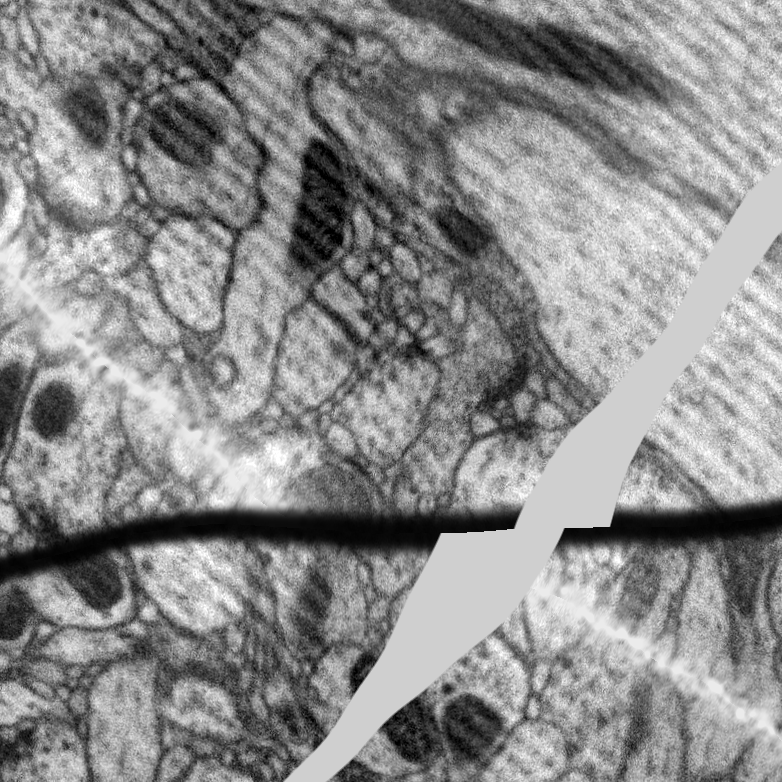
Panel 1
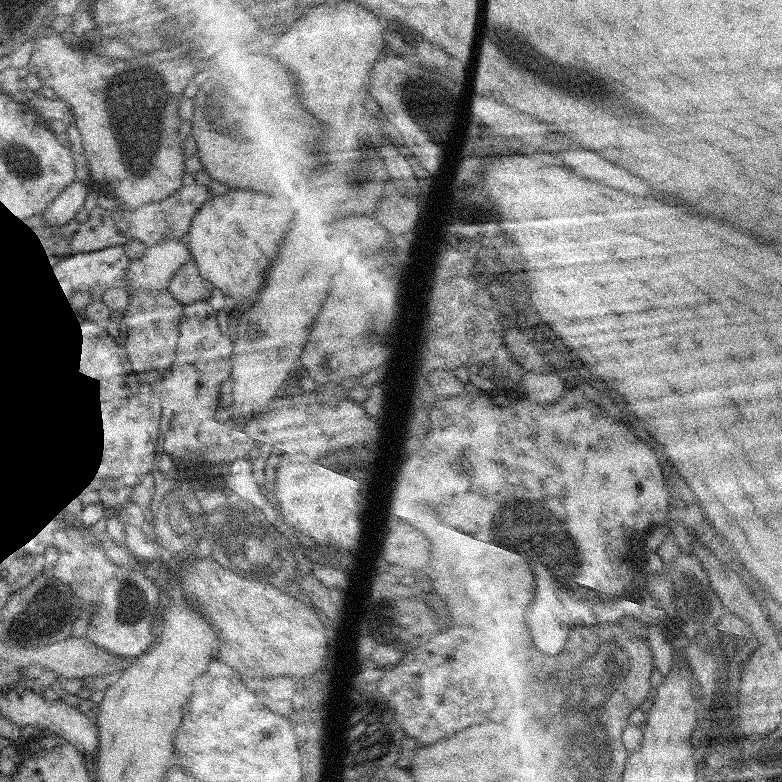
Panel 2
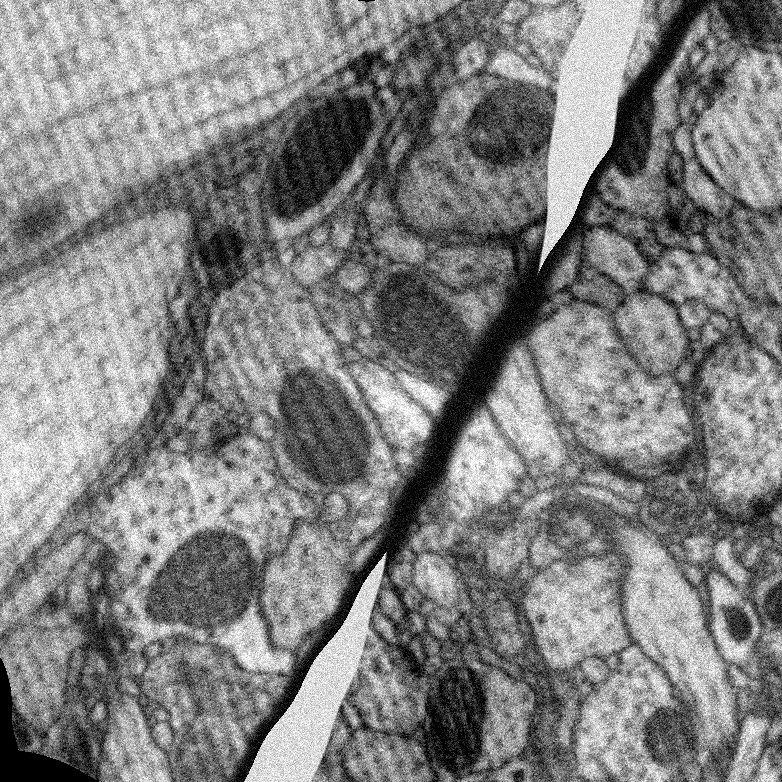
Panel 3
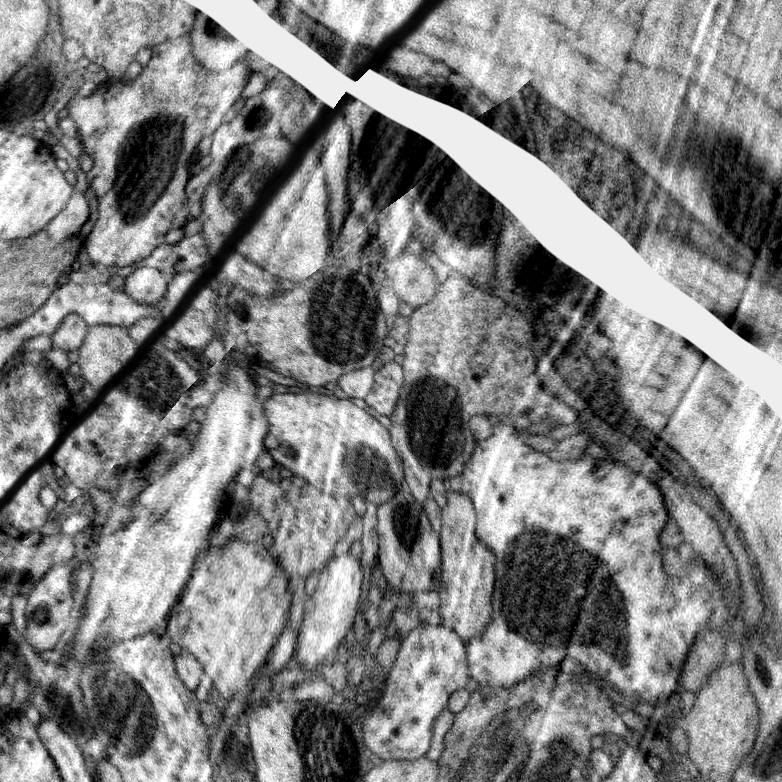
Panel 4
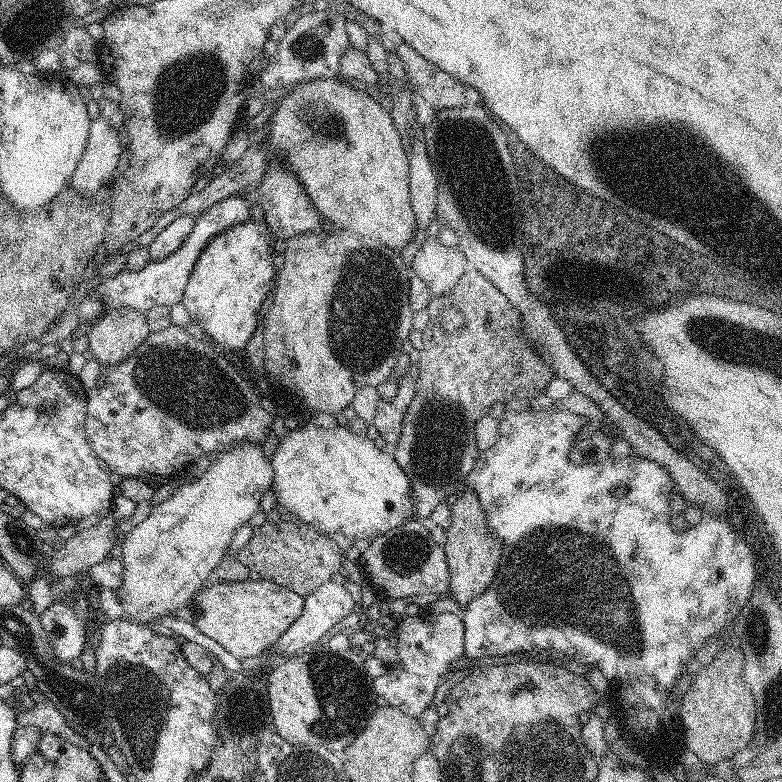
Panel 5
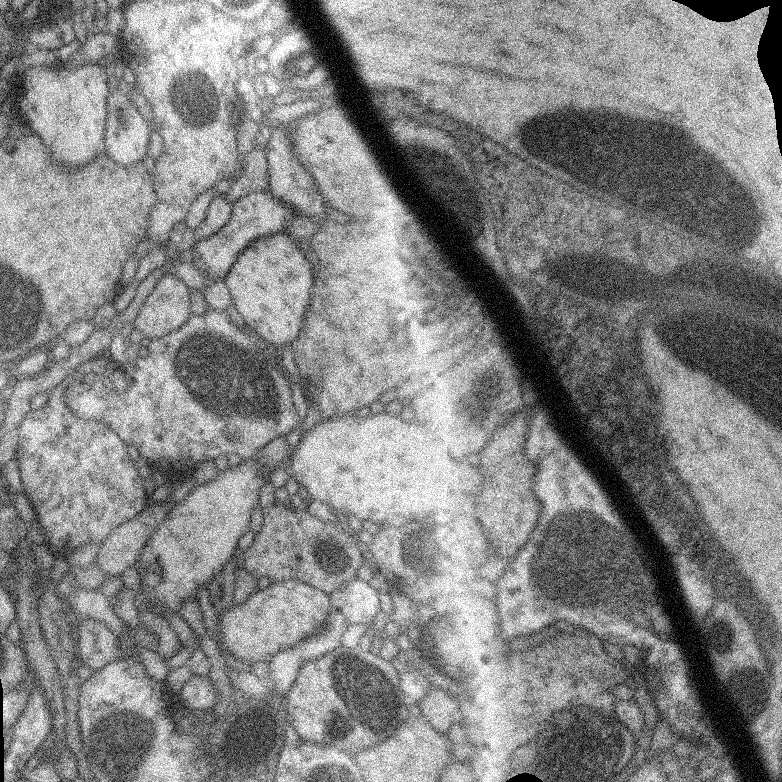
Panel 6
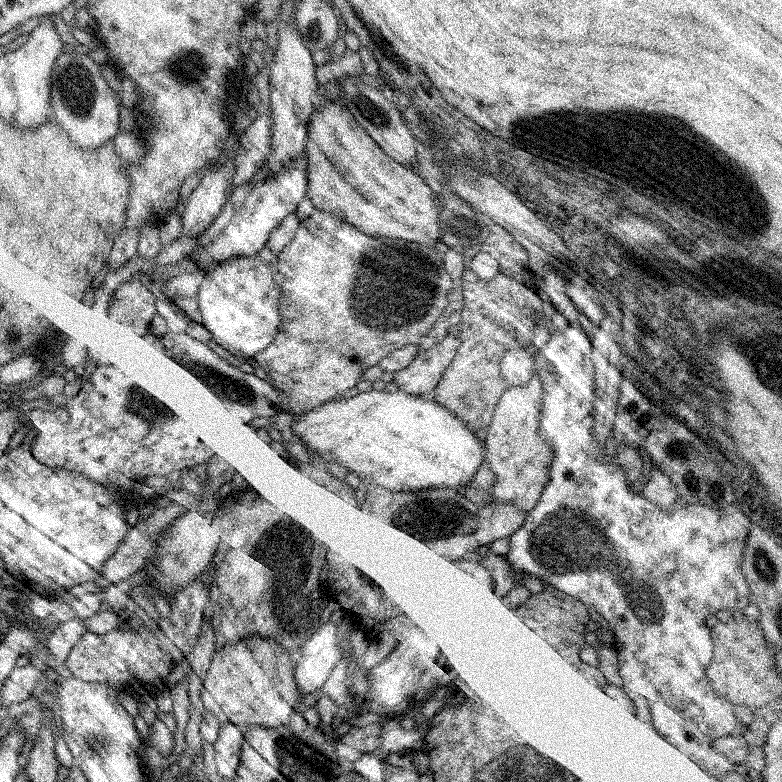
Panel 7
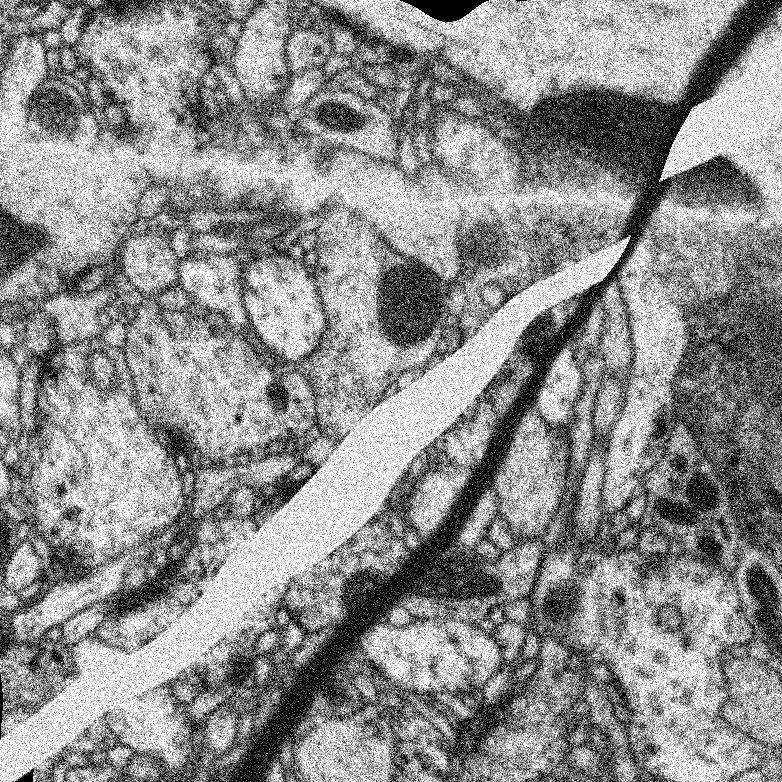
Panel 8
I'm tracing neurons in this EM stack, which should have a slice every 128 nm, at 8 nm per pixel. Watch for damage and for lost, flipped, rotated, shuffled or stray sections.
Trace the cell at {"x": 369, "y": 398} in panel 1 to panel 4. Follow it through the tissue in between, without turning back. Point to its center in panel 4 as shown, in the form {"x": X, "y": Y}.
{"x": 382, "y": 403}

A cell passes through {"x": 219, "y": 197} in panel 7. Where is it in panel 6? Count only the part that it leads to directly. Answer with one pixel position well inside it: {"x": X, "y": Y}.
{"x": 219, "y": 211}

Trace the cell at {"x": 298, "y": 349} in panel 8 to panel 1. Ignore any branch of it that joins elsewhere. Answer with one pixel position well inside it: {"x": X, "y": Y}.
{"x": 193, "y": 260}

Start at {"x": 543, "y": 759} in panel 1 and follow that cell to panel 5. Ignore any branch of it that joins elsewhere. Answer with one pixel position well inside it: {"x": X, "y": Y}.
{"x": 380, "y": 762}

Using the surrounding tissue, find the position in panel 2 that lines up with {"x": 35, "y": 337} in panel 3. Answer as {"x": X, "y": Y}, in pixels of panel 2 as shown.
{"x": 720, "y": 288}

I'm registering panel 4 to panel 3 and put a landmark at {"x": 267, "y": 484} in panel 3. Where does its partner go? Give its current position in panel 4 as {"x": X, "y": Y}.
{"x": 483, "y": 484}

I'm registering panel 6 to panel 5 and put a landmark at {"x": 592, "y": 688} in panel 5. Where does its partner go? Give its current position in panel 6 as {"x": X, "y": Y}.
{"x": 632, "y": 663}

